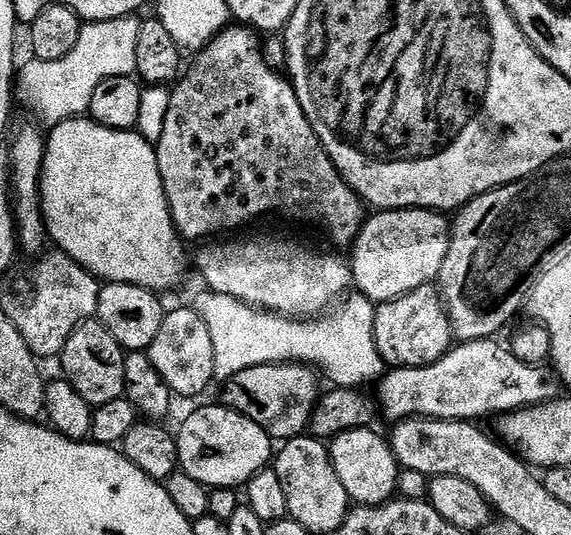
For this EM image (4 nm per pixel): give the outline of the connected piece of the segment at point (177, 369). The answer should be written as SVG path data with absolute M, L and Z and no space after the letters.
M179 308L164 315L161 329L147 351L148 358L174 395L201 393L214 379L213 342L208 326L196 309Z

